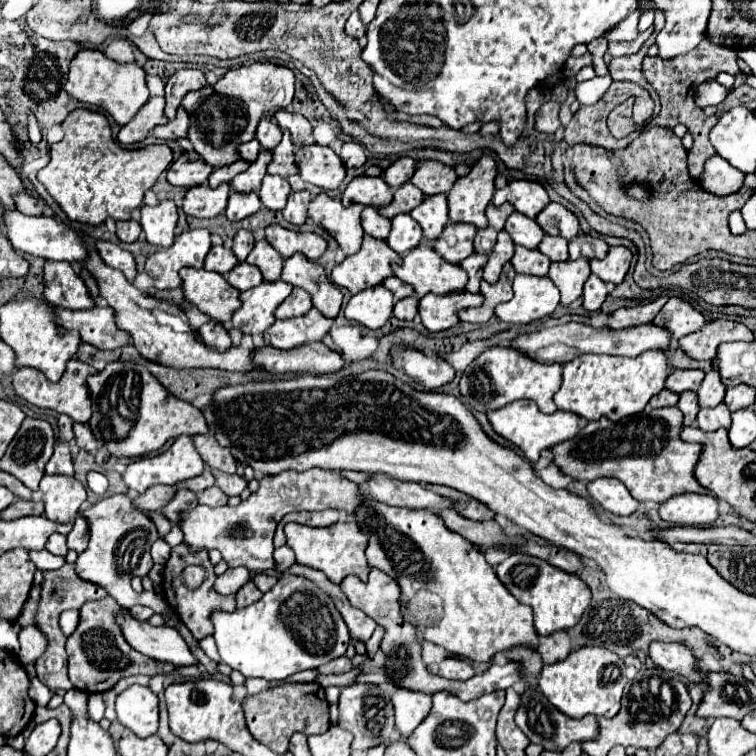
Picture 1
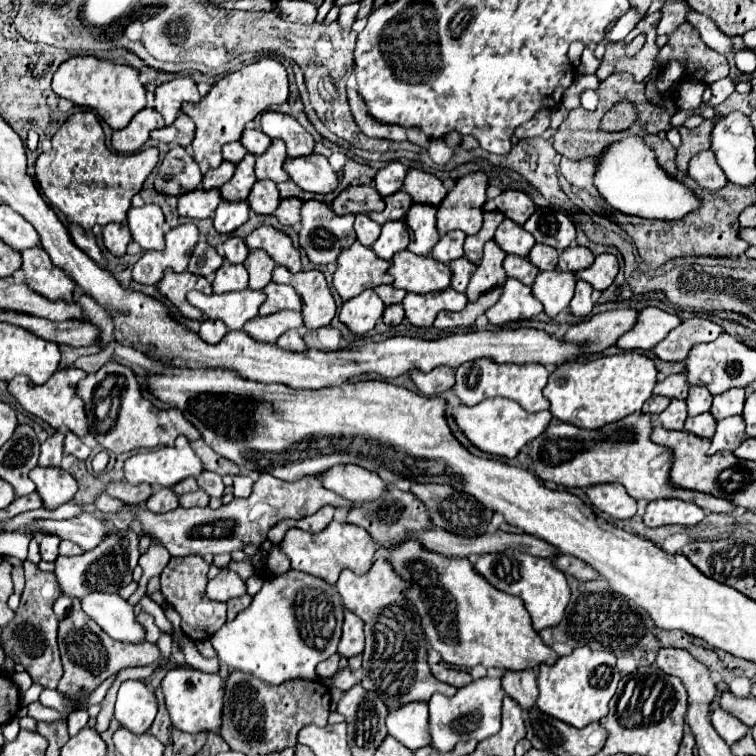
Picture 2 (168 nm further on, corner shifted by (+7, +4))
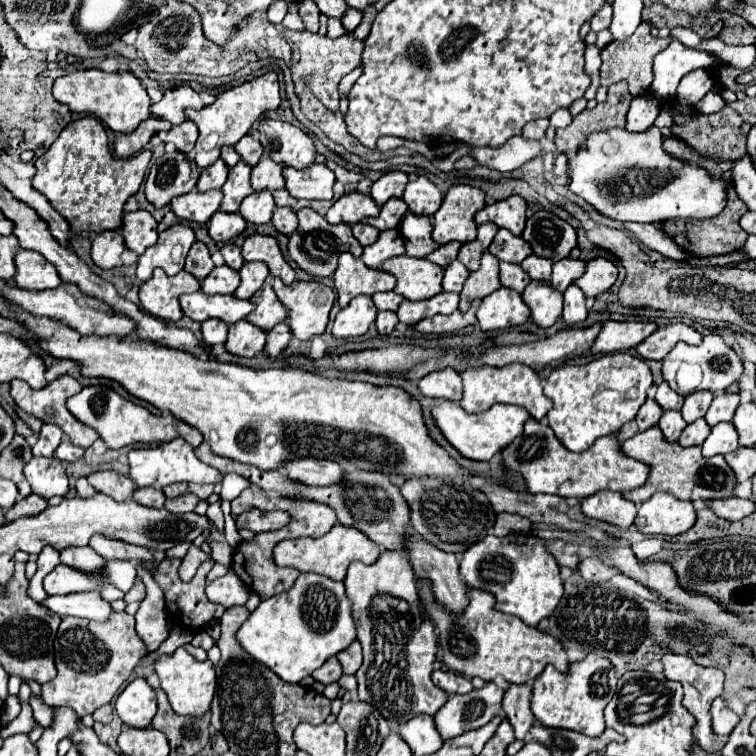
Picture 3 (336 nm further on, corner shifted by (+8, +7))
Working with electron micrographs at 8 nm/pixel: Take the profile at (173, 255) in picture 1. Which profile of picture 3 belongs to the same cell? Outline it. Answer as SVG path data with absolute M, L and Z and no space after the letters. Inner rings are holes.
M172 225L160 233L160 239L154 247L148 247L138 257L136 277L148 281L156 267L164 269L168 275L176 275L184 269L184 257L194 243L194 231L188 225Z

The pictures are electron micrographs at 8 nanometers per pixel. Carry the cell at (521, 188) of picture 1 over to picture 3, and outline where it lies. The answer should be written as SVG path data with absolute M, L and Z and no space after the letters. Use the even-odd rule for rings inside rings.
M514 195L494 205L488 205L476 213L476 225L488 223L488 221L496 223L502 229L508 229L514 235L522 235L526 225L526 201Z

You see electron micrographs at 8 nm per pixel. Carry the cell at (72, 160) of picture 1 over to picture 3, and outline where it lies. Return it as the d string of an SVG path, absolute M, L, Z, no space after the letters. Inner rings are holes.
M82 117L72 121L52 147L36 159L32 187L68 221L72 233L118 231L122 227L122 207L140 189L150 157L150 151L140 151L130 159L114 157L108 149L104 125L96 117Z

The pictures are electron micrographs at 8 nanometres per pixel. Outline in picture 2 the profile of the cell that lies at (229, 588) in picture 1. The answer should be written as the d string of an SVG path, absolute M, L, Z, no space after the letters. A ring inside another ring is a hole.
M225 568L221 570L213 580L209 580L207 584L207 598L211 600L219 600L219 602L227 602L229 598L235 596L243 596L247 592L245 582L239 578L237 572Z

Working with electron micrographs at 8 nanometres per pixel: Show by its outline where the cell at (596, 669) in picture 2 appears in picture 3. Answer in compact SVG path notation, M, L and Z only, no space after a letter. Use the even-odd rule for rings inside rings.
M590 653L584 661L570 665L570 673L558 673L552 665L544 669L544 673L532 685L532 701L530 709L536 721L544 727L554 729L570 729L588 737L598 737L604 733L604 707L616 693L616 675L614 667L608 659Z

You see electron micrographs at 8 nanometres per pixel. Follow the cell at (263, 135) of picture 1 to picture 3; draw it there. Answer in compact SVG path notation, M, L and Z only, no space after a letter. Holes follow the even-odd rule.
M250 135L242 137L242 139L234 145L234 149L236 149L236 153L240 155L240 159L242 159L242 161L246 161L248 165L252 165L252 167L260 161L262 145L260 145L256 139L252 139Z

